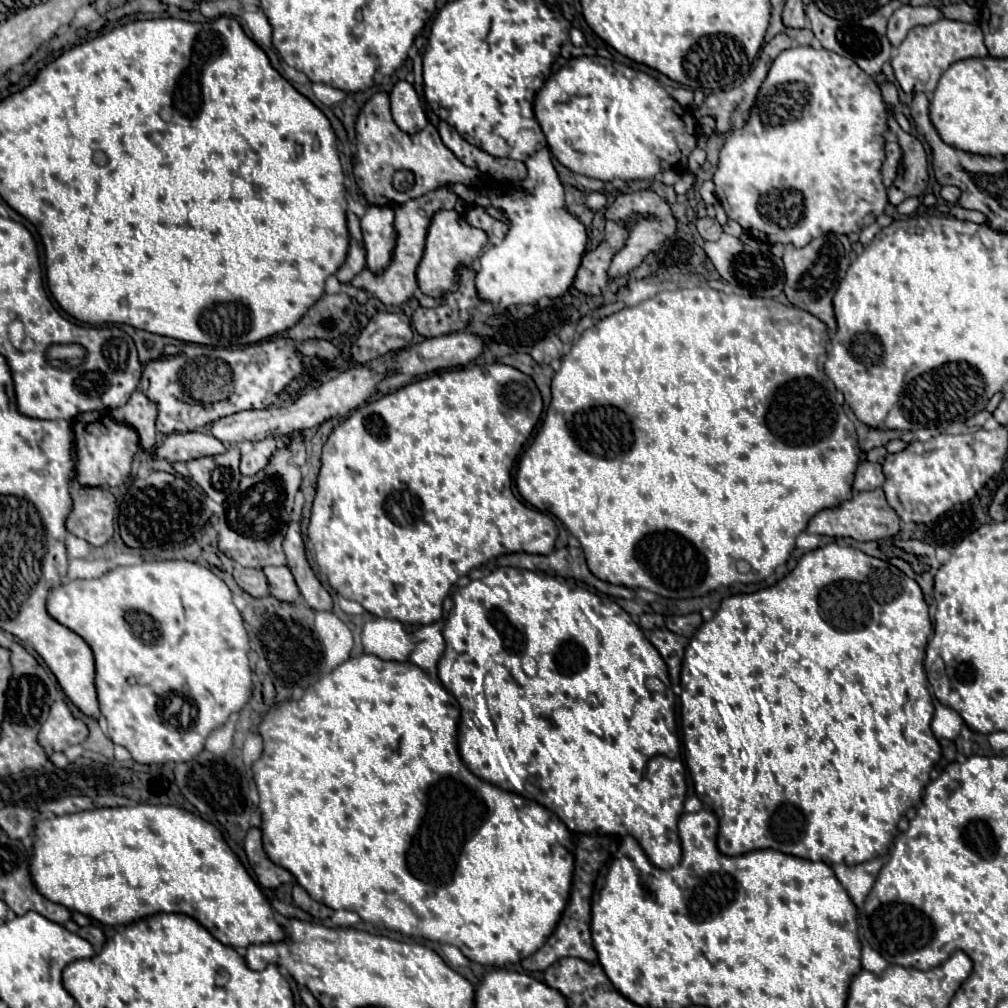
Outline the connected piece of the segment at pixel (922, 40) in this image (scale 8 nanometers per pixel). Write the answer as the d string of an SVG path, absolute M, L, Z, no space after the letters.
M942 18L934 24L912 28L898 46L898 54L890 60L890 66L894 70L900 88L906 94L916 94L916 92L934 92L942 72L950 64L964 58L984 58L984 56L988 56L988 50L984 46L984 36L978 24L966 24Z

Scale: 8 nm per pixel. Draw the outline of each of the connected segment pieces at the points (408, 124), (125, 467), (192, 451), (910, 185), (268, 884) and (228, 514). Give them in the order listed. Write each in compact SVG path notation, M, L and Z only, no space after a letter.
M400 80L392 88L390 104L392 104L394 122L406 134L416 134L418 130L422 130L428 124L428 118L422 108L422 102L418 98L418 92L406 80Z
M88 412L78 414L72 420L74 430L74 446L76 446L76 480L84 486L98 486L98 488L114 488L120 486L128 474L134 454L138 452L138 434L134 428L114 422L108 412Z
M184 432L184 434L170 434L166 436L164 444L156 450L158 458L166 458L168 462L188 462L202 456L216 456L226 450L212 434L204 432Z
M890 114L890 120L888 120L888 126L898 136L898 142L900 142L902 152L904 152L900 172L898 172L894 184L888 190L890 204L896 206L910 196L920 198L924 194L924 190L928 186L928 160L926 160L928 156L926 156L922 142L916 136L904 132L898 126L898 122L894 120L892 114Z
M250 828L248 834L246 834L246 844L244 844L248 862L250 862L252 870L254 870L254 874L258 876L258 882L264 888L276 888L276 886L280 886L284 882L290 882L292 874L288 870L284 870L282 866L276 866L266 856L266 852L262 848L262 842L258 838L262 838L260 828Z
M300 438L292 440L288 448L280 450L272 456L266 470L258 472L256 476L242 478L240 486L234 494L230 494L224 502L224 514L218 522L220 532L220 550L236 560L238 564L246 568L258 568L264 566L284 566L286 556L282 550L282 540L288 530L288 522L292 518L294 498L302 482L300 466L306 462L304 442Z

